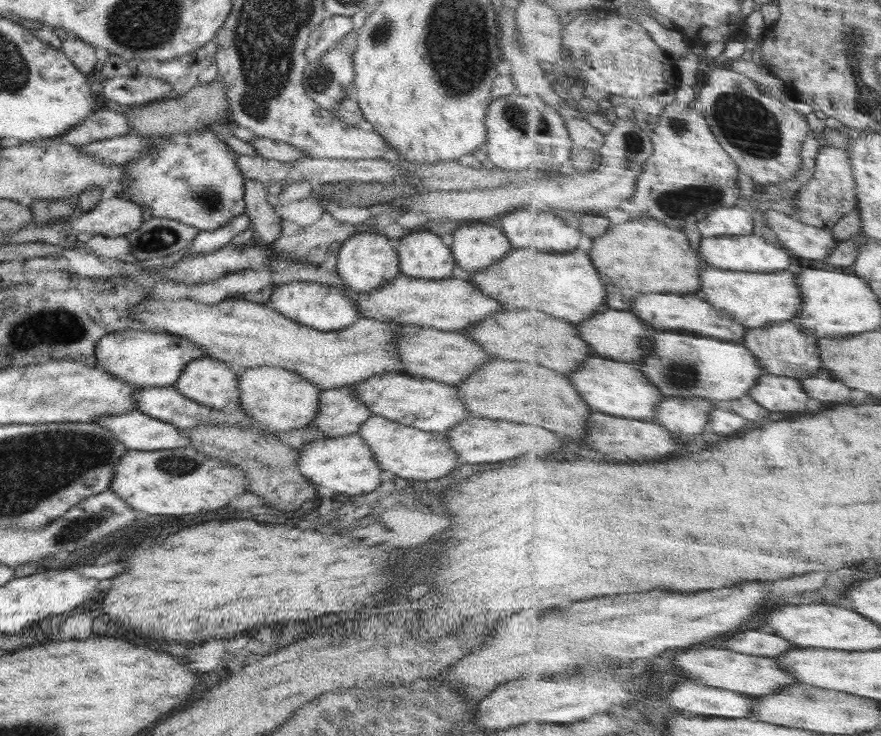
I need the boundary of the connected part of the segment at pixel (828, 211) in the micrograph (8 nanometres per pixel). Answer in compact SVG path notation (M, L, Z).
M834 145L821 146L814 177L802 187L796 199L792 200L797 204L797 214L792 216L818 228L832 229L844 218L844 214L850 214L859 208L857 190L857 176L849 153Z

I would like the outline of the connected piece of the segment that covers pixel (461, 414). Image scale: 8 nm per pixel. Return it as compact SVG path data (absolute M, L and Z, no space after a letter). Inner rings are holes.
M387 372L361 380L352 387L355 397L374 415L423 431L448 432L472 415L459 399L455 385L442 384L426 377Z

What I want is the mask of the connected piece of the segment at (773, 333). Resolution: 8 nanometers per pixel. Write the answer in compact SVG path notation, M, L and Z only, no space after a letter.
M794 320L776 323L770 327L750 329L744 340L744 343L760 357L761 364L764 364L768 373L802 380L815 377L824 366L819 342L817 336L805 332Z

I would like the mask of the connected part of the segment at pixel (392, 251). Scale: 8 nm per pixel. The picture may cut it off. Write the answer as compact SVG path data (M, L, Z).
M359 230L342 243L336 259L337 274L342 277L347 287L357 293L367 293L380 288L393 281L401 272L394 240L379 232L367 233Z

